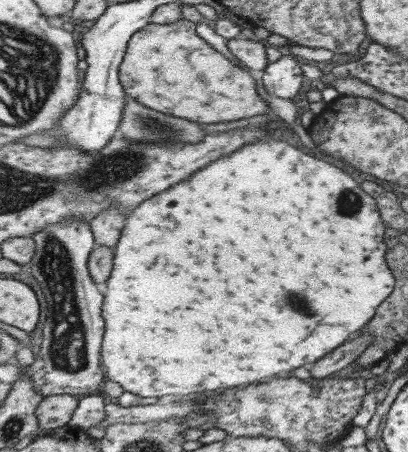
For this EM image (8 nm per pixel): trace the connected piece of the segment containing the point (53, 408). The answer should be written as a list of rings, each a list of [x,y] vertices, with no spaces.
[[[57,394],[44,398],[36,416],[45,431],[54,431],[69,426],[73,414],[80,405],[80,398],[70,394]]]

